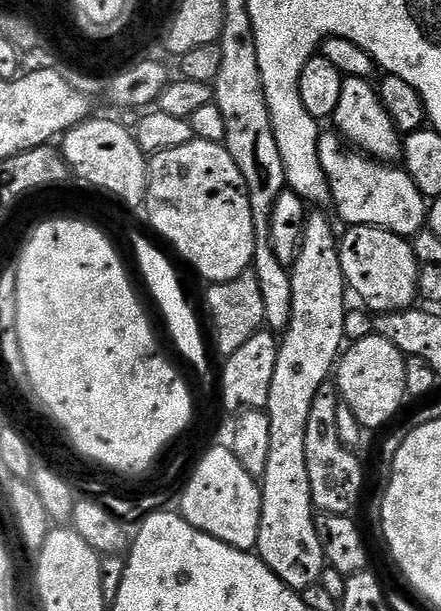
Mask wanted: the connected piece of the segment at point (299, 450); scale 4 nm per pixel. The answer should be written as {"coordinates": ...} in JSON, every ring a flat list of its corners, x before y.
{"coordinates":[[313,211,305,218,305,230,297,247,289,278,291,279,291,323,279,341,279,355,275,359,275,376,271,379,269,396,269,422,271,423,271,452,267,455,267,471,259,478,261,487,261,522,259,539,255,550,258,557,287,587,298,591,318,584,321,572,326,569,323,547,319,547,317,517,311,499,311,479,307,479,307,419,311,416,311,403,319,395,319,387,330,380,343,352,345,341,345,293,347,286,338,234,333,234,333,225,324,217,324,212]]}

